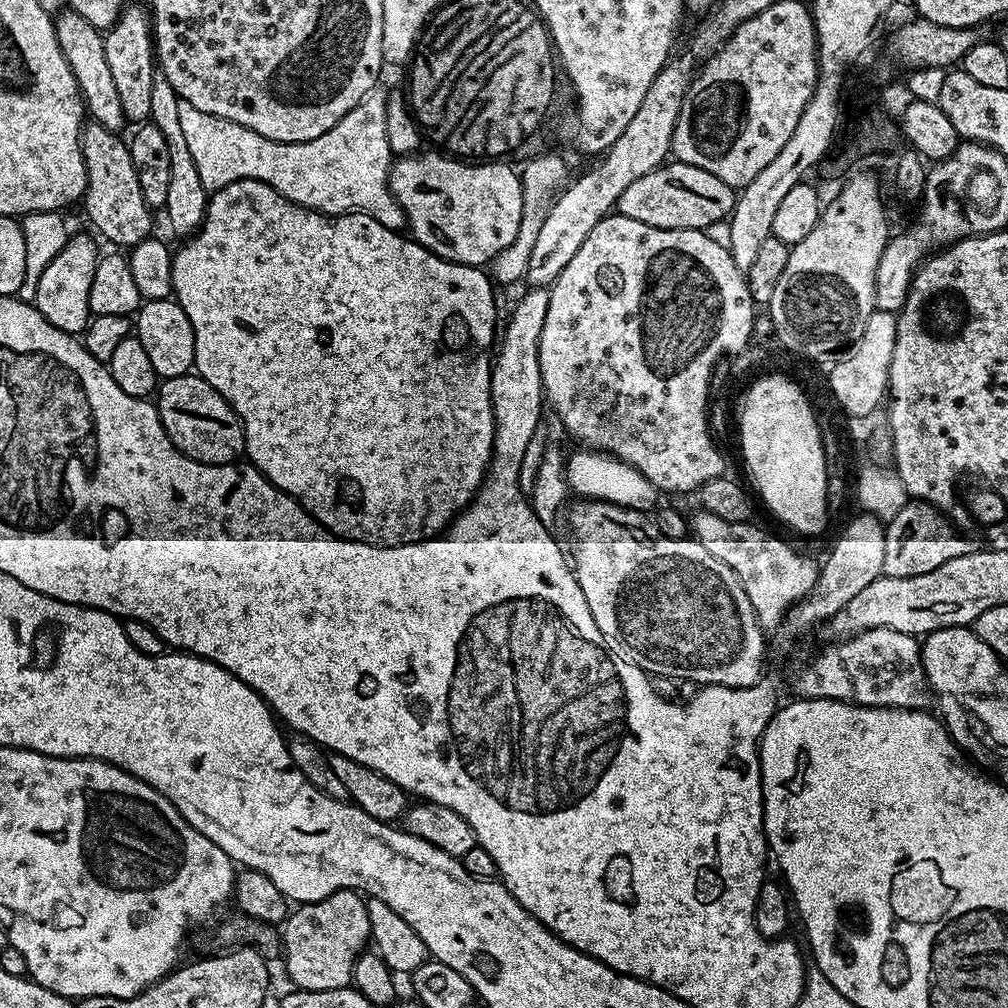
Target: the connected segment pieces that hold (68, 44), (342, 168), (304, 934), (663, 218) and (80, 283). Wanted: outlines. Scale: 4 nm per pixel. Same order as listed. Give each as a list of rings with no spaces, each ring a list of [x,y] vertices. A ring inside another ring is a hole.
[[[64,10],[60,17],[57,15],[54,23],[58,46],[74,74],[91,123],[106,126],[106,130],[119,133],[120,127],[125,127],[126,121],[122,114],[122,102],[118,99],[118,90],[114,87],[114,78],[110,78],[110,66],[106,63],[106,50],[101,29],[90,26],[86,18],[71,10]]]
[[[383,91],[369,92],[361,104],[354,106],[354,110],[350,110],[350,114],[346,114],[335,126],[326,130],[326,134],[301,144],[283,144],[270,138],[262,138],[262,134],[254,134],[254,130],[238,126],[238,122],[206,114],[181,99],[178,102],[178,119],[182,126],[182,135],[186,138],[186,147],[190,150],[190,158],[198,168],[198,178],[202,178],[202,186],[210,194],[239,180],[261,180],[278,190],[278,194],[282,194],[292,203],[299,204],[301,208],[311,208],[314,212],[325,214],[364,212],[382,222],[382,226],[400,230],[406,224],[404,211],[388,189],[388,173],[394,163],[394,157],[386,142],[385,99]]]
[[[341,890],[313,904],[299,905],[289,911],[282,925],[282,948],[284,944],[284,968],[293,985],[302,990],[338,990],[352,984],[352,971],[361,952],[370,940],[370,918],[365,897],[356,890]]]
[[[672,160],[632,182],[622,192],[616,210],[619,215],[658,229],[706,230],[714,222],[731,215],[736,197],[735,189],[709,171]]]
[[[76,233],[69,237],[62,250],[46,266],[36,287],[36,308],[58,330],[73,334],[83,333],[90,319],[90,282],[93,281],[93,270],[97,266],[100,250],[95,242],[84,234]]]

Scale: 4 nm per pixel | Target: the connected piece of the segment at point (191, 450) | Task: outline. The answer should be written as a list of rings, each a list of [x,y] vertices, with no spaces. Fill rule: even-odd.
[[[198,374],[164,380],[154,396],[162,426],[178,452],[203,464],[231,464],[244,452],[244,426],[236,412],[210,382]]]

